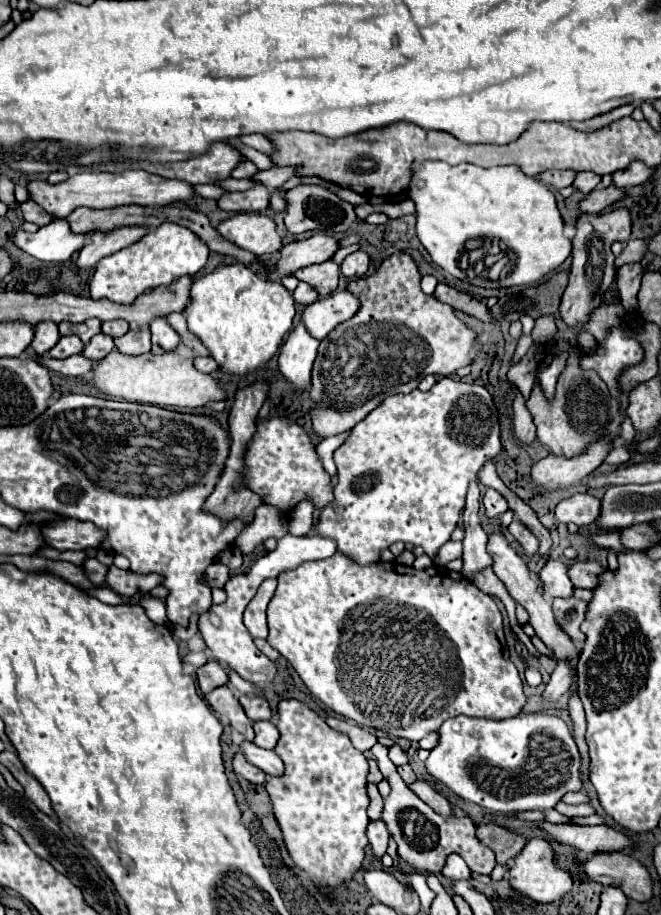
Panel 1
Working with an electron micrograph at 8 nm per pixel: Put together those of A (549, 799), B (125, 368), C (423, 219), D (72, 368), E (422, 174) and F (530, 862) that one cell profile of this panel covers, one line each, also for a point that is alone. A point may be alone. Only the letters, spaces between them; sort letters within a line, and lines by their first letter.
A
B
C E
D
F

